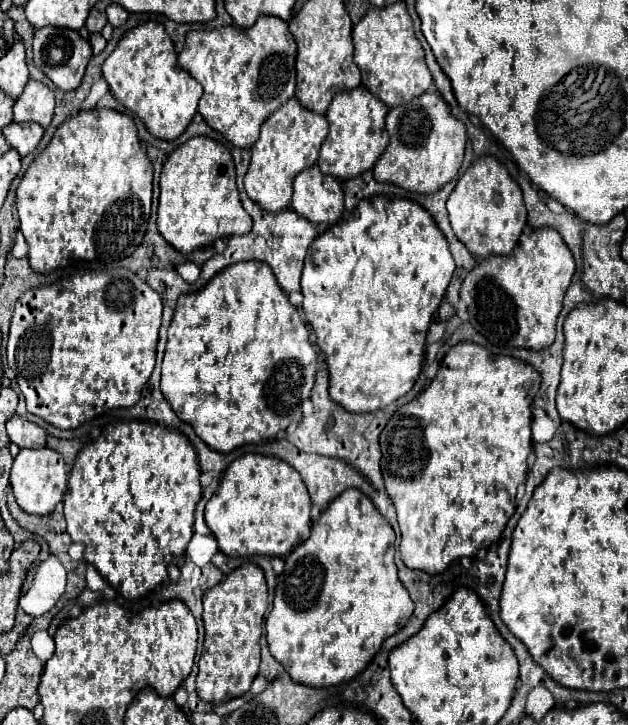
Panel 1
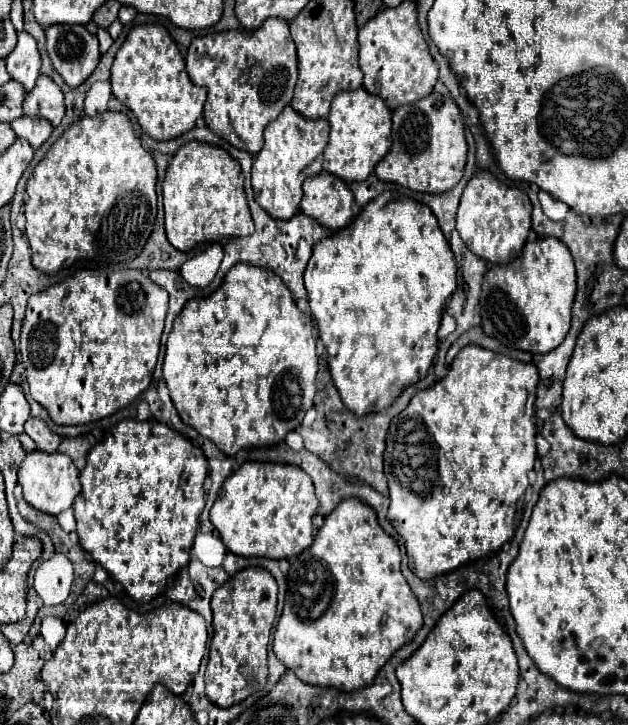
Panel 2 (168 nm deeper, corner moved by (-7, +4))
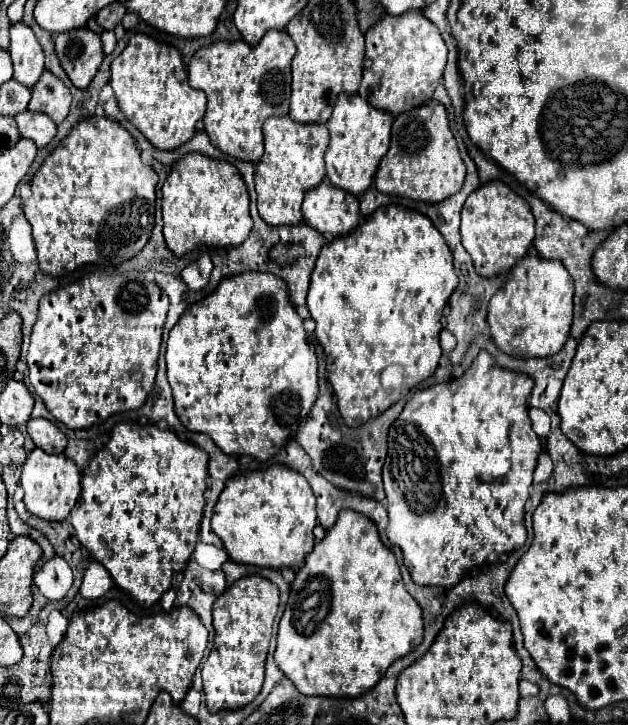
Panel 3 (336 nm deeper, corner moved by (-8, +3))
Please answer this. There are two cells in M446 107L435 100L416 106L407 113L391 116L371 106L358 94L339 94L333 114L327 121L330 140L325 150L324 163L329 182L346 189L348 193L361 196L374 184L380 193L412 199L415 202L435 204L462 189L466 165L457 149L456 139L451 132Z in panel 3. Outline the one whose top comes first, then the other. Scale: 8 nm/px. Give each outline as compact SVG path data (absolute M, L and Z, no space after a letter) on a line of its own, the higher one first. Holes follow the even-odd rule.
M339 94L326 124L330 140L324 163L329 182L356 196L365 193L374 184L377 168L389 149L393 120L390 113L371 106L358 94Z
M429 100L407 113L394 116L390 146L374 177L374 186L380 193L435 204L462 189L466 165L459 155L447 113L444 105Z

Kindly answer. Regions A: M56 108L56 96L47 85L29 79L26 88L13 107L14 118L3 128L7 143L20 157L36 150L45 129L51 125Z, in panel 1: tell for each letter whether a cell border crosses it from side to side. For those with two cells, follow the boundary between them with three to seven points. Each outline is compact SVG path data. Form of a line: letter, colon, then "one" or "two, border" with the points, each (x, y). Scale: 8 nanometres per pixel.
A: two, border (13, 121), (35, 121), (44, 129)

